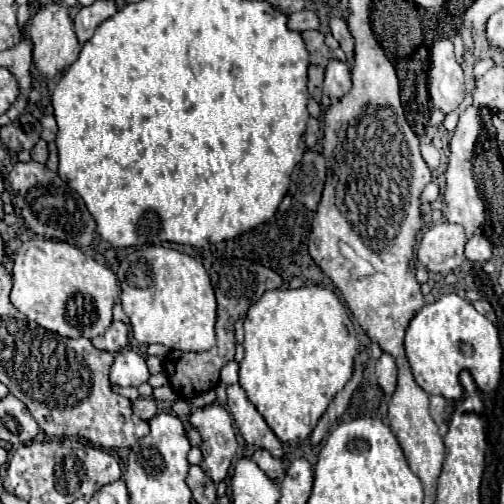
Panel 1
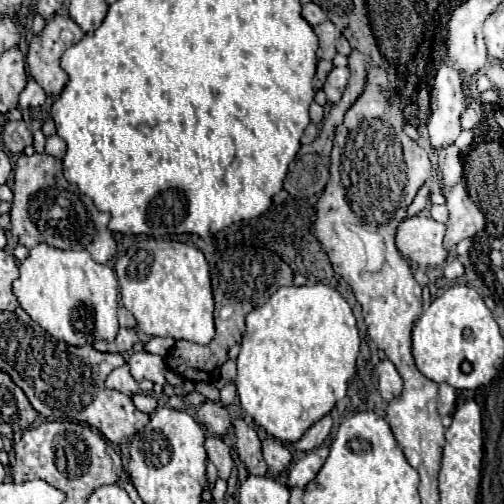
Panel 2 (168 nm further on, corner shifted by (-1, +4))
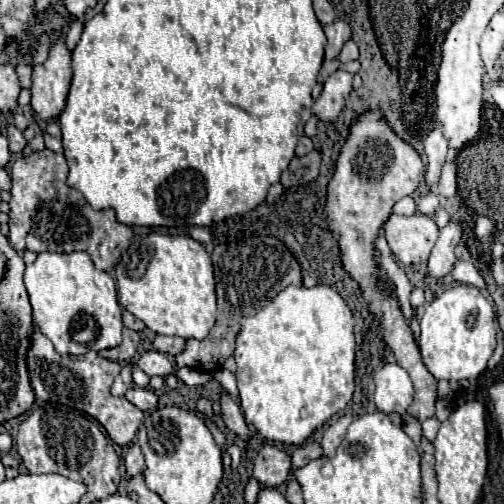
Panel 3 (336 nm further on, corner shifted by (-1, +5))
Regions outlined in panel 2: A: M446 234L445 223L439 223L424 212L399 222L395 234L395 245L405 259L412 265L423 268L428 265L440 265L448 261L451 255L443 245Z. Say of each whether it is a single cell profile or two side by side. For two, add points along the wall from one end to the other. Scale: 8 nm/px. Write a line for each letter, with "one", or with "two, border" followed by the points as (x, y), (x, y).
A: one

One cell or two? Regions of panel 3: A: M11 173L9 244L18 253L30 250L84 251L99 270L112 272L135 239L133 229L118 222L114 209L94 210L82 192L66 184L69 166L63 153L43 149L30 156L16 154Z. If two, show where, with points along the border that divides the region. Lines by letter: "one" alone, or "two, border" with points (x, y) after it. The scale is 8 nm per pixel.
A: one

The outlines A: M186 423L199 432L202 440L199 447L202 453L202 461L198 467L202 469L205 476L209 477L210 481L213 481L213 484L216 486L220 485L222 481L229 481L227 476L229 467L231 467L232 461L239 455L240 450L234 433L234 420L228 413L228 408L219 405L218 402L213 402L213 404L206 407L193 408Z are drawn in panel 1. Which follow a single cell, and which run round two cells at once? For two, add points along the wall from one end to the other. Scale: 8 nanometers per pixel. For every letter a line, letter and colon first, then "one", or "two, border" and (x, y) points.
A: one

